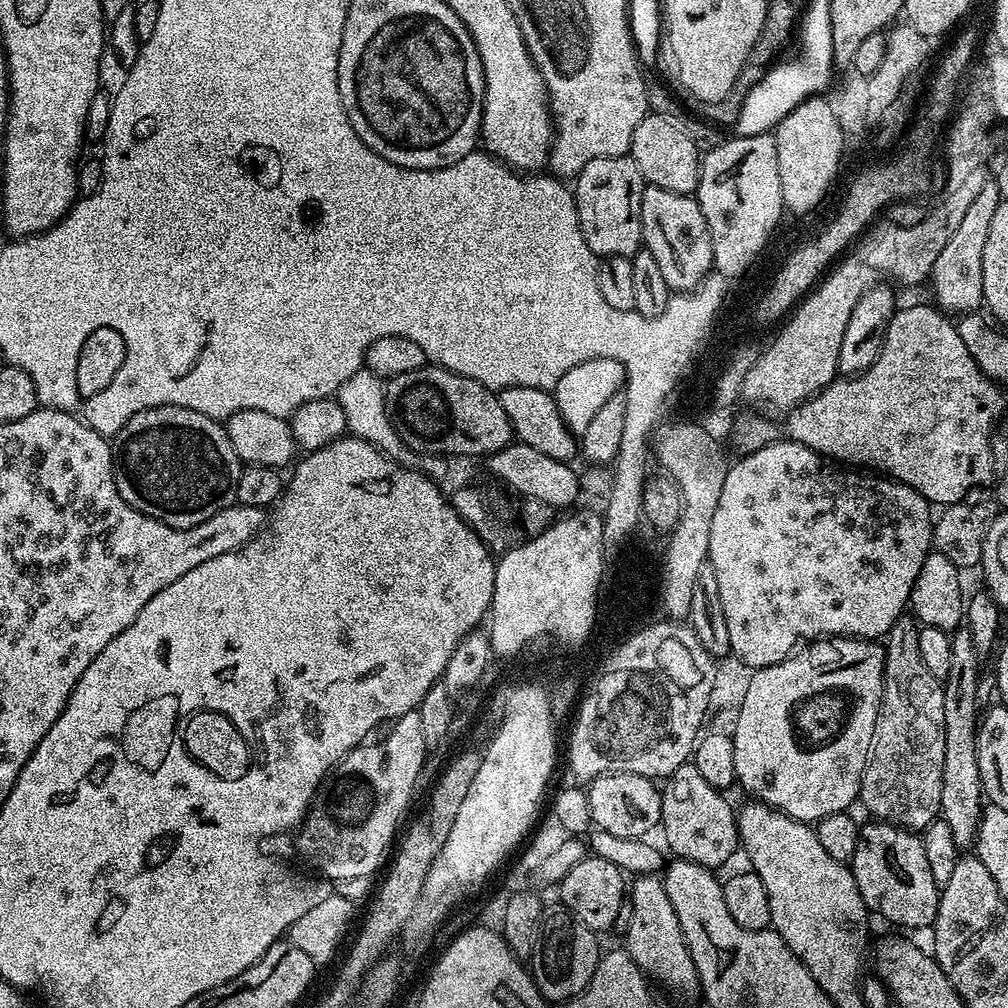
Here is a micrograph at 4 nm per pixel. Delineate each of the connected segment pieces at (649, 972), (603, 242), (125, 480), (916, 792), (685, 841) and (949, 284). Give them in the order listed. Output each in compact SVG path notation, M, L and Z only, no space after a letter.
M659 875L635 877L630 884L630 901L633 914L626 935L626 951L632 955L632 961L643 970L645 976L653 981L661 980L674 995L697 995L700 980L696 976L694 958L690 958L678 914L674 906L670 906L670 898L666 898L663 879Z
M631 155L599 156L586 162L584 169L575 177L574 195L582 234L597 258L632 258L641 250L644 242L642 194L645 187L644 175L632 161Z
M158 406L134 414L134 418L122 426L112 444L112 467L116 470L118 494L122 494L134 510L171 528L189 528L206 522L206 518L214 518L218 510L236 503L242 462L221 421L182 406Z
M905 614L888 632L884 644L884 689L878 718L868 751L868 765L860 783L859 803L868 807L869 817L909 830L923 830L940 816L942 802L942 758L946 758L946 702L941 677L926 670L918 650L920 628Z
M691 762L678 766L678 770L674 770L674 774L663 781L660 794L662 810L660 811L659 827L664 828L664 840L668 843L669 848L667 851L669 853L672 851L673 857L700 864L703 868L720 870L720 867L735 852L738 852L740 848L740 832L736 828L738 816L734 808L732 812L732 808L724 796L727 795L721 789L710 786L710 782L706 782L706 778L702 778L702 774L698 774L695 764Z
M986 182L981 192L970 202L962 223L954 229L950 242L938 254L938 262L934 262L930 285L936 295L935 303L945 313L960 312L959 314L972 314L976 307L984 304L984 291L982 290L982 254L986 250L986 238L990 234L990 222L1001 202L1000 191L994 182Z

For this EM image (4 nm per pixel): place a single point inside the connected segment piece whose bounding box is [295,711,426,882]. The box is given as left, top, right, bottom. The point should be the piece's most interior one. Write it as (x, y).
(346, 832)

